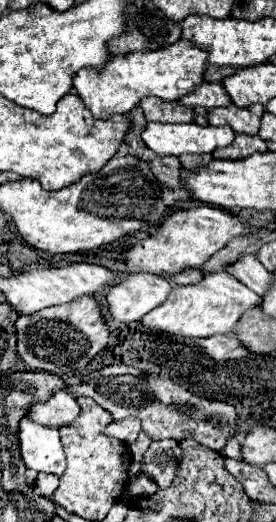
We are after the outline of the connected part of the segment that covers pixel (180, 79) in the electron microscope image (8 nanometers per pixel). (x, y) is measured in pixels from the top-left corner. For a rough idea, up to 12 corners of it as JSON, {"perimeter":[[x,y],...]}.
{"perimeter":[[178,40],[82,68],[72,86],[96,118],[204,82],[206,52]]}

